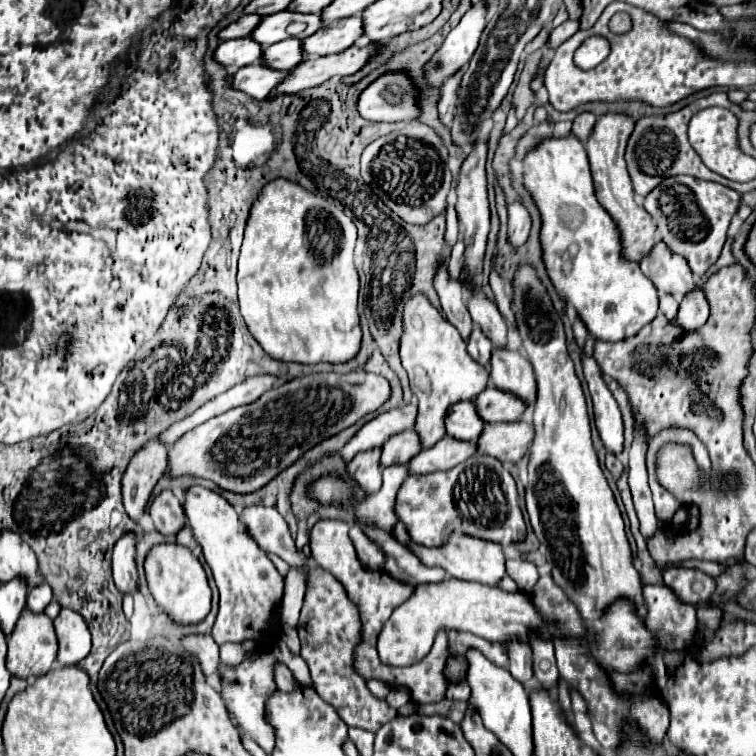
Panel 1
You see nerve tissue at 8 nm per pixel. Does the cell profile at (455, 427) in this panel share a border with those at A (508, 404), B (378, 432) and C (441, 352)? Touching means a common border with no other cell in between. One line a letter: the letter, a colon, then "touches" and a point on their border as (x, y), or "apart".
A: touches (477, 412)
B: apart
C: touches (447, 410)

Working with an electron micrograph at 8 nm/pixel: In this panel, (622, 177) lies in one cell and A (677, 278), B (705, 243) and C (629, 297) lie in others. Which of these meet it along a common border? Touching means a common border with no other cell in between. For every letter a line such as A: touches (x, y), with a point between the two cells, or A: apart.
A: touches (650, 252)
B: touches (653, 219)
C: touches (605, 209)

